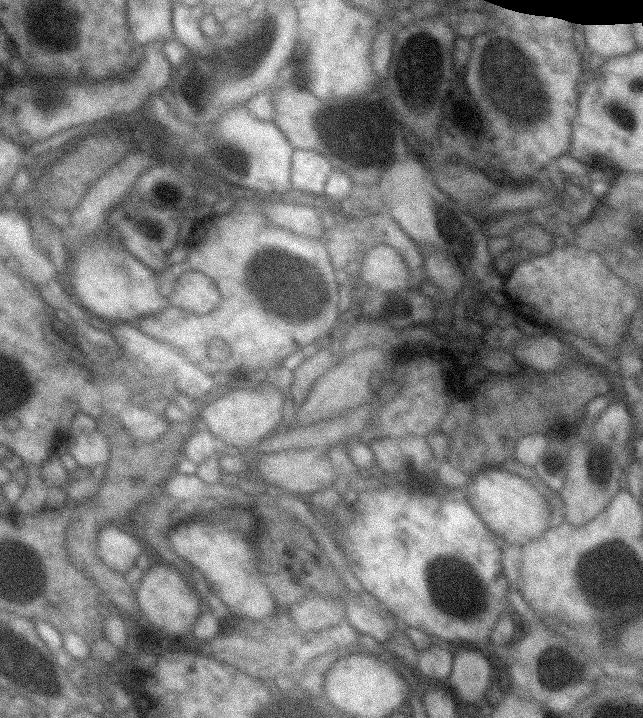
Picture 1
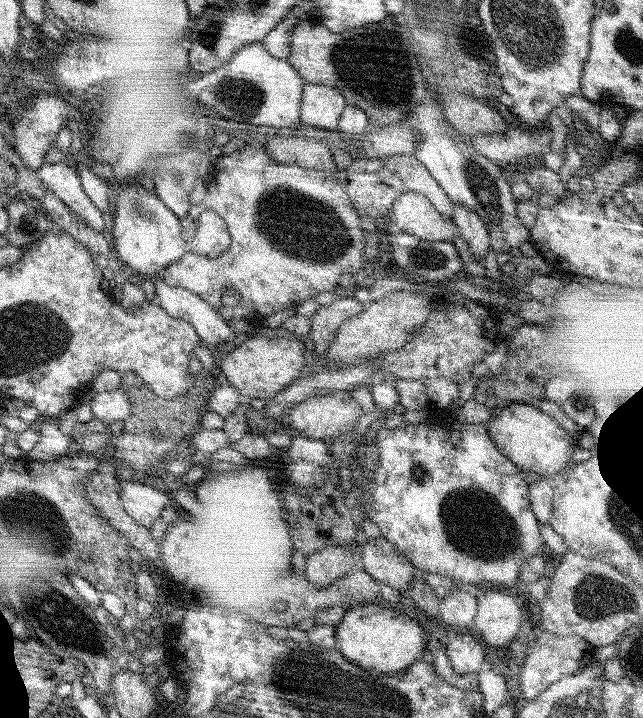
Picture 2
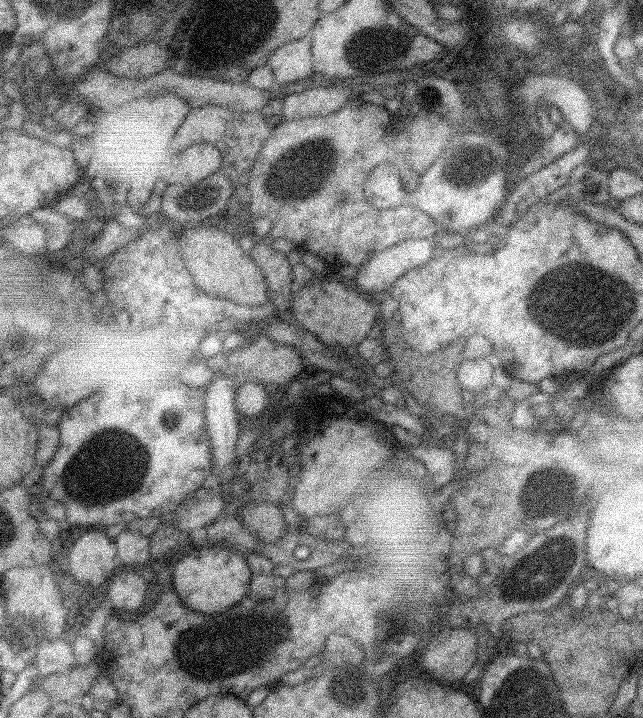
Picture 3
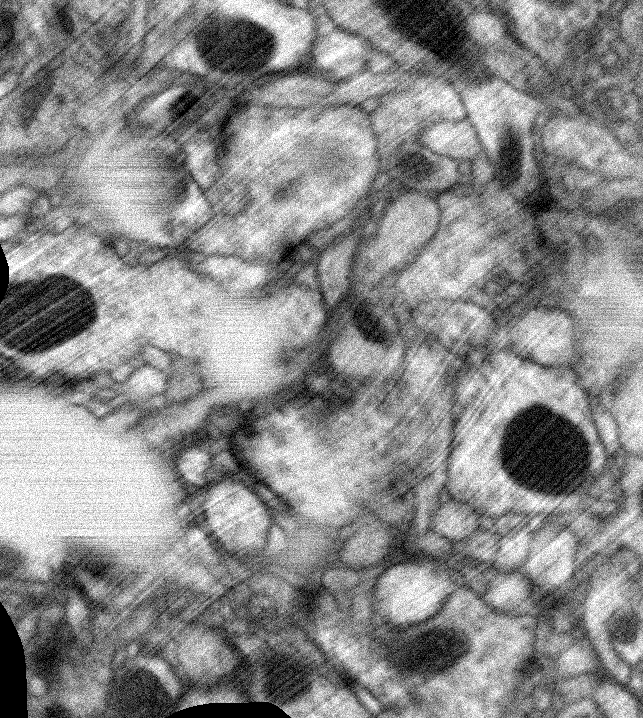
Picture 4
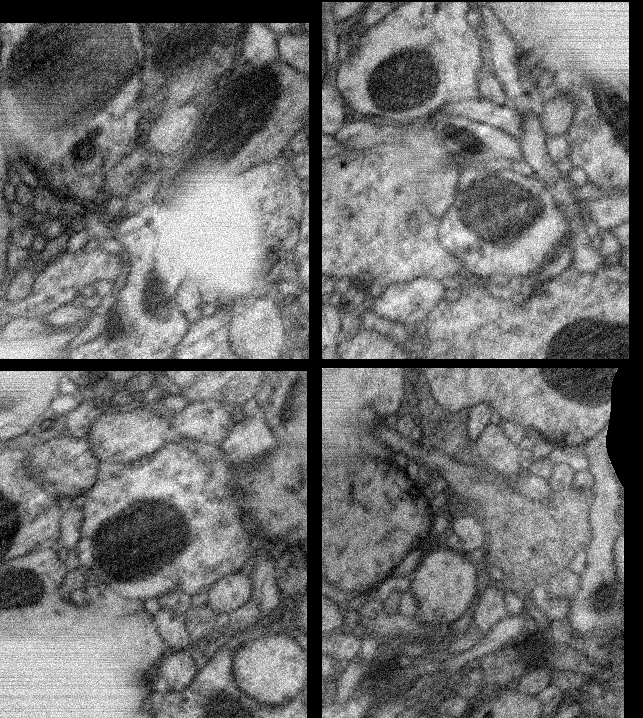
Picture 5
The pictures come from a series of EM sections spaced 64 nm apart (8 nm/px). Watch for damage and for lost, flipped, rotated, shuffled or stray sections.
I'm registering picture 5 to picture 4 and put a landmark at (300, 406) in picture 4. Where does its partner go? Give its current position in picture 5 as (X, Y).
(369, 469)

